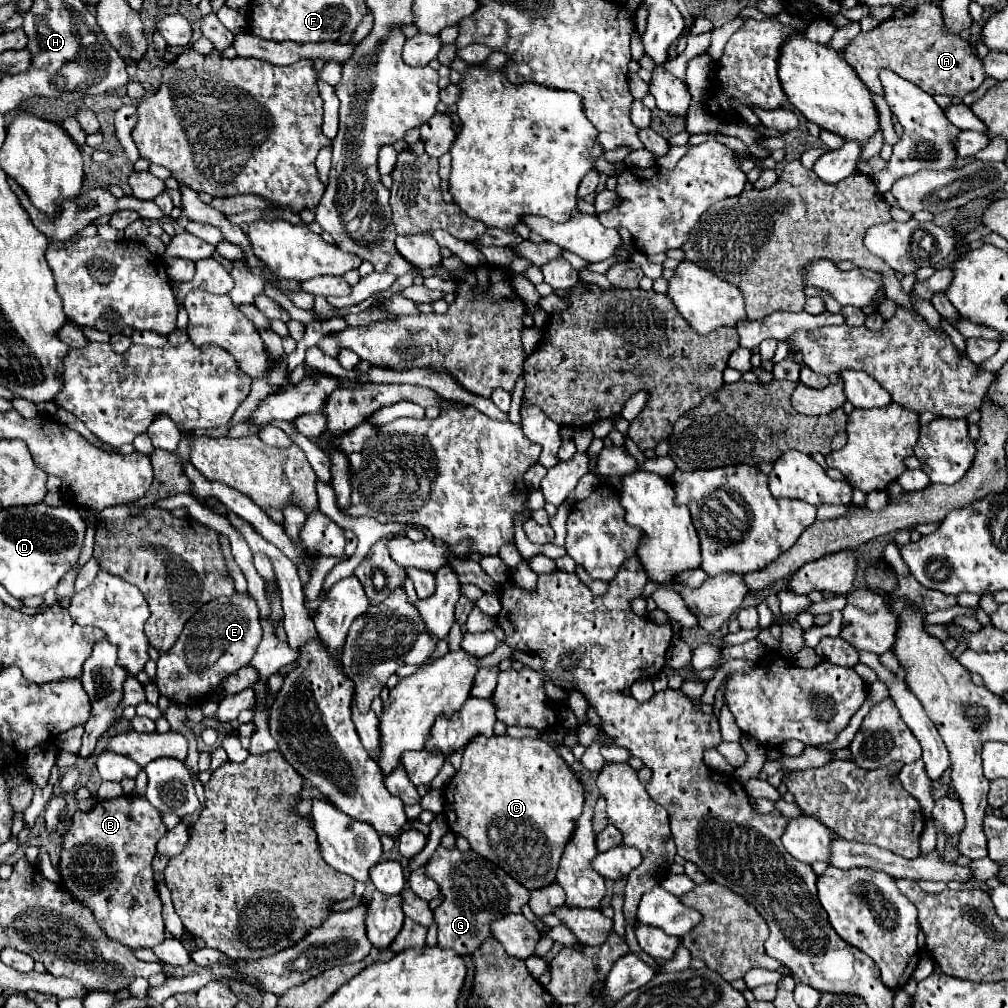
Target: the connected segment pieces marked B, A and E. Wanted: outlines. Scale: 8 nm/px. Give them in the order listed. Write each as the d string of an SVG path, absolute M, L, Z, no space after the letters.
M123 794L111 800L99 800L91 810L77 810L69 822L69 828L63 834L63 848L59 860L61 886L71 896L75 896L83 906L87 906L95 922L105 930L105 934L133 950L137 948L155 948L165 940L165 926L161 920L161 898L155 890L155 876L151 870L151 860L155 856L155 846L159 838L167 832L161 812L147 802L145 796Z
M925 2L917 6L915 16L889 18L881 22L877 28L865 34L857 34L853 42L843 52L843 58L855 68L859 78L873 92L881 94L881 82L877 70L881 66L893 70L901 78L917 84L927 94L945 94L963 98L973 92L983 80L983 62L973 56L971 46L961 42L961 38L943 34L943 30L925 30L925 26L941 26L941 8L935 2Z
M235 592L225 602L203 604L193 618L187 620L177 642L171 650L159 652L155 684L159 692L177 704L199 704L211 690L215 690L223 678L249 666L263 638L259 608L249 592Z

